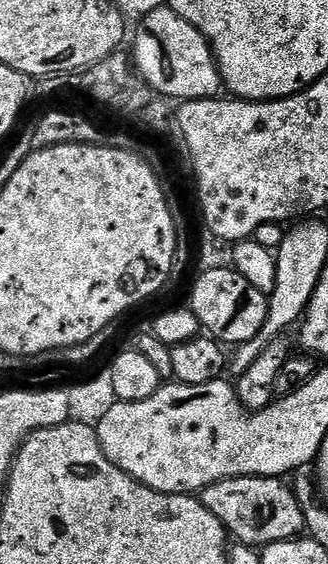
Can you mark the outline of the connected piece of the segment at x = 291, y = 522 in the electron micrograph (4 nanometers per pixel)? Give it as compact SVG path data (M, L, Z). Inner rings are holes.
M226 478L209 484L201 492L201 501L236 543L262 548L274 542L298 539L305 530L305 516L294 489L283 478Z

